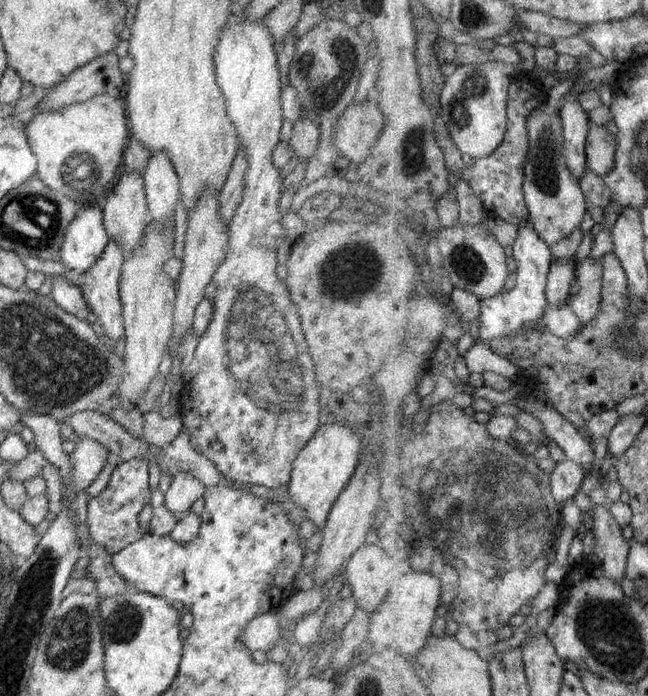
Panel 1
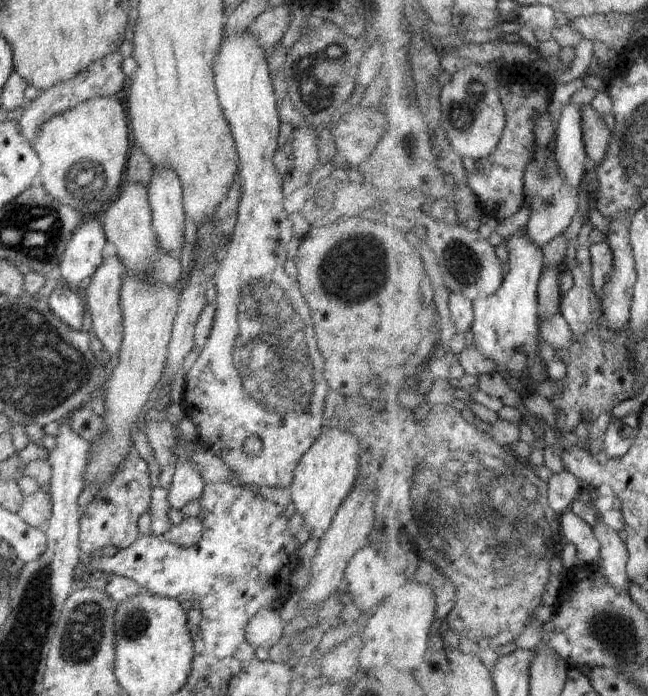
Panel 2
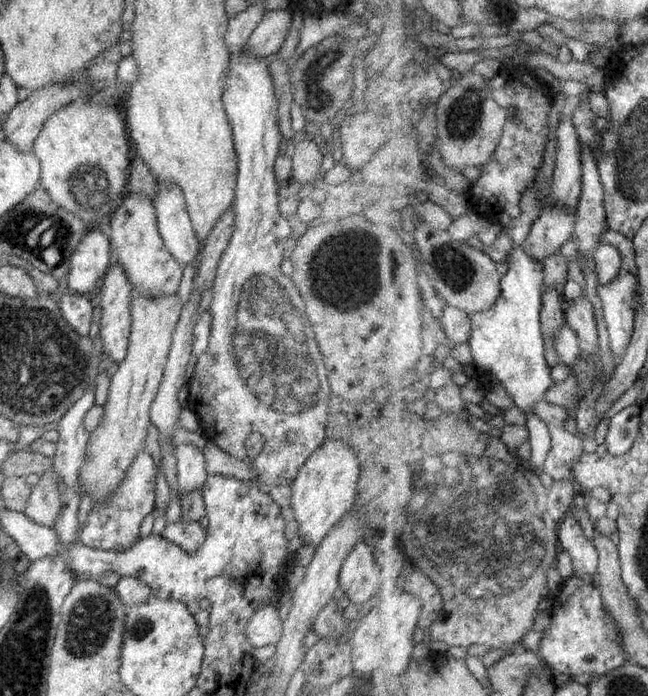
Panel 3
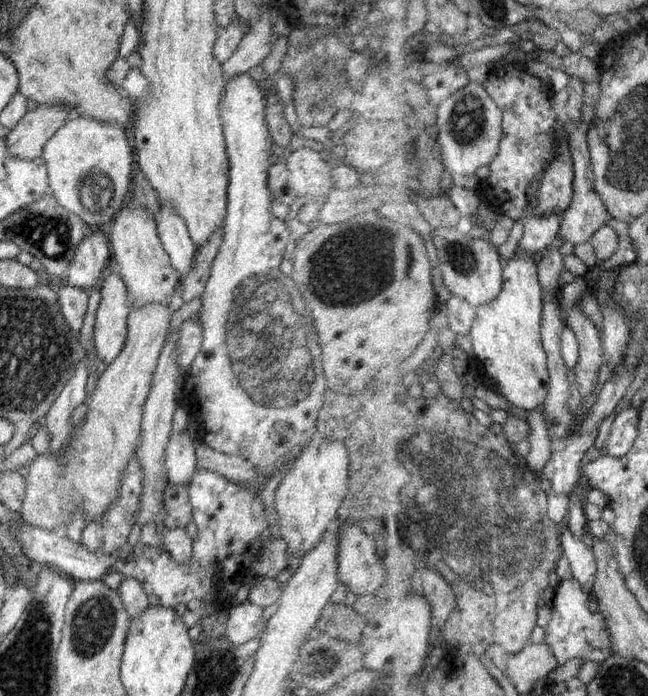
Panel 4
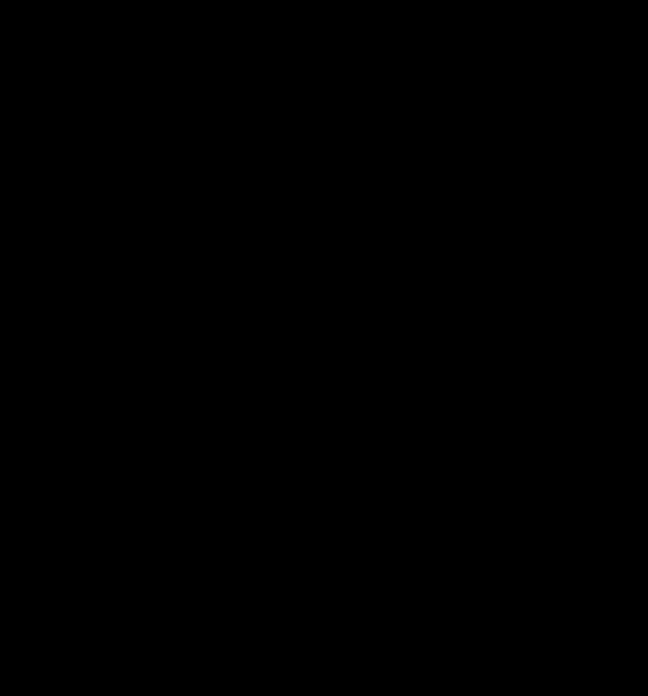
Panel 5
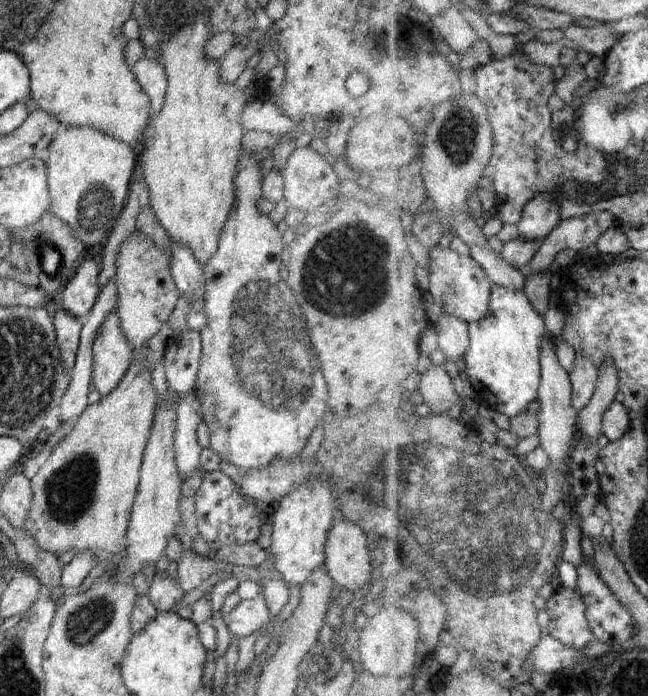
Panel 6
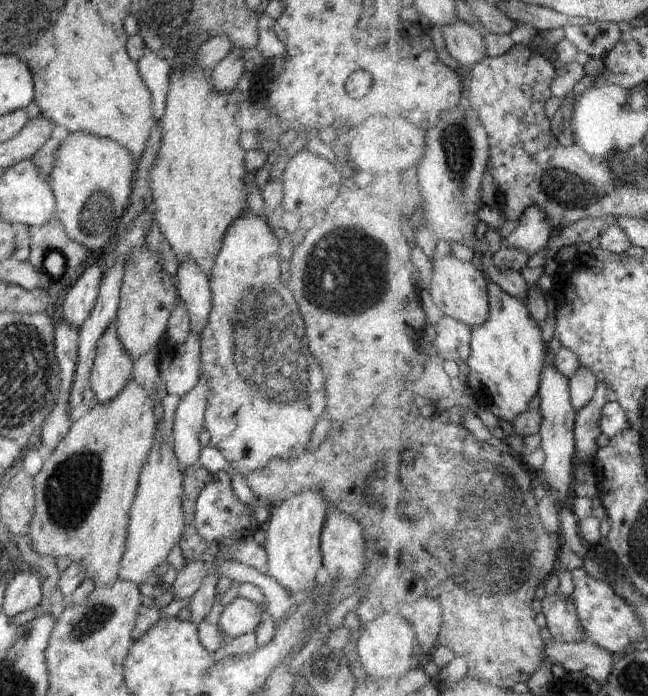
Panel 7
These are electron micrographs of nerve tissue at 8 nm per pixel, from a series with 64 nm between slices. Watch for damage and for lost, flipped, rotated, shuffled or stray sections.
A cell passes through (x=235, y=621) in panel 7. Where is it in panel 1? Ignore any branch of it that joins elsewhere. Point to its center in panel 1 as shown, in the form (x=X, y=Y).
(x=262, y=635)

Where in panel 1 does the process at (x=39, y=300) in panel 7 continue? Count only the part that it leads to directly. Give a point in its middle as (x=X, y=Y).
(x=5, y=266)

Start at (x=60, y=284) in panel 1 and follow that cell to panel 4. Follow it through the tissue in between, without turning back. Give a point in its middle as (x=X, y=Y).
(x=73, y=302)

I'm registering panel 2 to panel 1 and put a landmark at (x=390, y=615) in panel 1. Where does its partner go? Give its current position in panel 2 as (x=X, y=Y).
(x=389, y=623)

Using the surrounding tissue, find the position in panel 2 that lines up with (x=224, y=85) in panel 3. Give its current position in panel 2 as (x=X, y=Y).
(x=221, y=82)

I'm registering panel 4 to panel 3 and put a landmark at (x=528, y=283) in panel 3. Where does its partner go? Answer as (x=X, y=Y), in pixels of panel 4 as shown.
(x=531, y=271)

